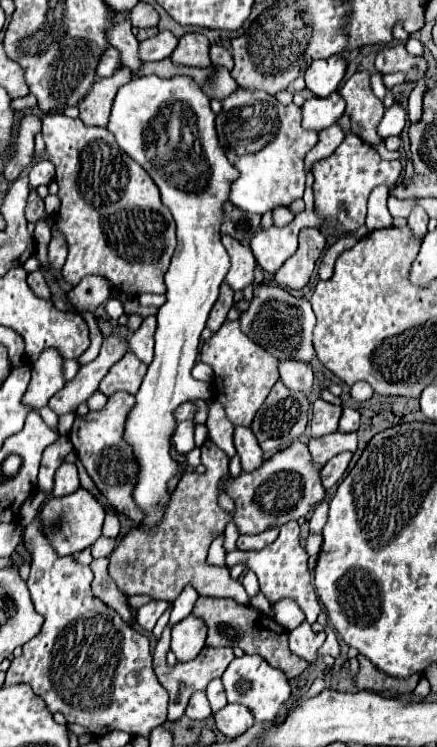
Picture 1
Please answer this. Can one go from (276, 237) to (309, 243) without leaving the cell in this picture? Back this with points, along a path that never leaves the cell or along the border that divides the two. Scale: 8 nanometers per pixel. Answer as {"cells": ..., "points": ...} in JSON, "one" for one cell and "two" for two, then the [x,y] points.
{"cells":"two","points":[[273,275],[298,249],[300,230],[302,228],[319,228]]}

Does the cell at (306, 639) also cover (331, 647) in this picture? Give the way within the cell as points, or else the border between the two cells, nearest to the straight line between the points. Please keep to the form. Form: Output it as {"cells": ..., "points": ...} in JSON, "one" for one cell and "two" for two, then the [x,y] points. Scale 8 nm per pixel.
{"cells":"two","points":[[311,625],[313,631],[325,632],[324,643],[322,644],[322,647],[318,650],[319,657],[321,658]]}

